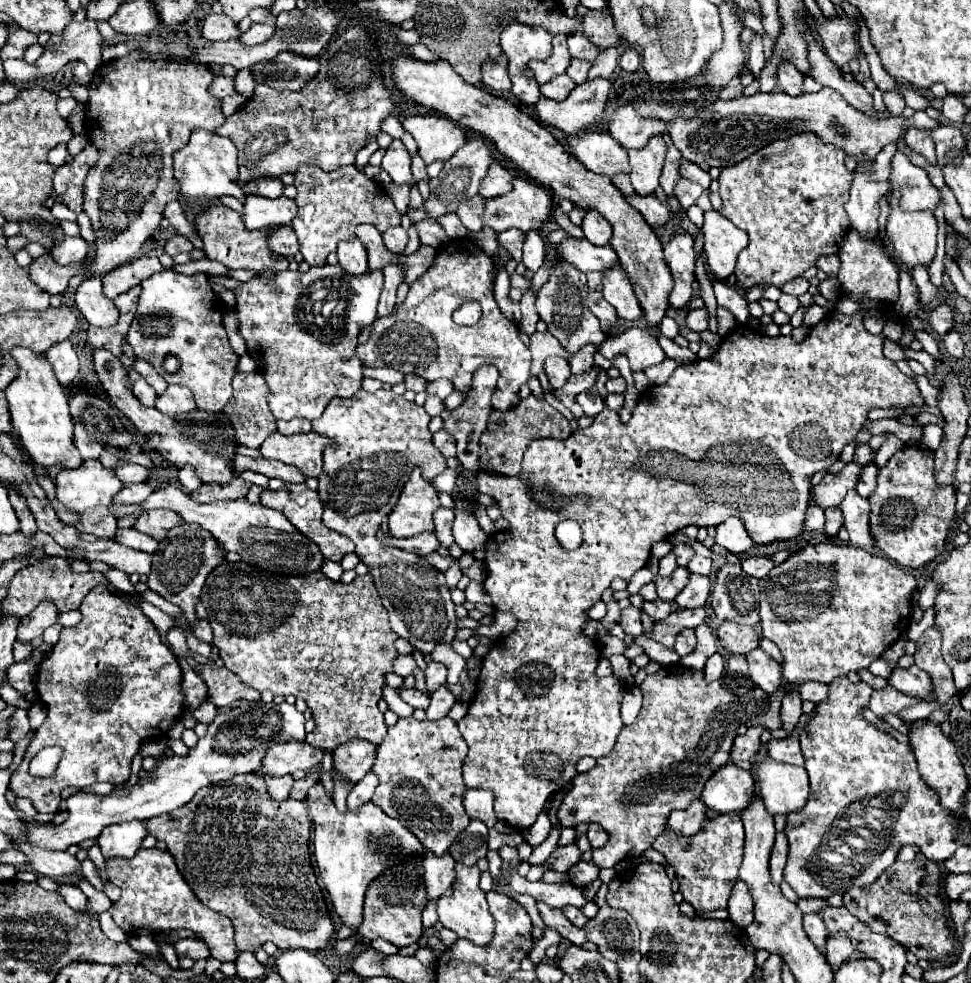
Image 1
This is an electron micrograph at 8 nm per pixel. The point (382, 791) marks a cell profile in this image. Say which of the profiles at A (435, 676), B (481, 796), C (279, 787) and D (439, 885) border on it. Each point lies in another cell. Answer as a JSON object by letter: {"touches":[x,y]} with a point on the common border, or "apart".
{"A":"apart","B":{"touches":[463,805]},"C":"apart","D":{"touches":[434,854]}}

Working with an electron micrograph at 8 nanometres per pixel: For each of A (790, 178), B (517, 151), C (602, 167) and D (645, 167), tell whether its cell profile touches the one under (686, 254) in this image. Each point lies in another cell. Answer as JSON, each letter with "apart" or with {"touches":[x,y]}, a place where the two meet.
{"A":"apart","B":{"touches":[670,274]},"C":"apart","D":"apart"}

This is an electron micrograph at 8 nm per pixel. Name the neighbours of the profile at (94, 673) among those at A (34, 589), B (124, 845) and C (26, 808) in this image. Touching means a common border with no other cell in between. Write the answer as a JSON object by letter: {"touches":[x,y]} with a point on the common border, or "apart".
{"A":{"touches":[95,587]},"B":"apart","C":{"touches":[30,802]}}

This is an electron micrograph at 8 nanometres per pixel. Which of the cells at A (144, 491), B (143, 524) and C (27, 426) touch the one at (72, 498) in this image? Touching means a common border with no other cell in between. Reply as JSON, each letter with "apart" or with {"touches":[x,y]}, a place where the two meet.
{"A":{"touches":[117,493]},"B":"apart","C":{"touches":[73,467]}}

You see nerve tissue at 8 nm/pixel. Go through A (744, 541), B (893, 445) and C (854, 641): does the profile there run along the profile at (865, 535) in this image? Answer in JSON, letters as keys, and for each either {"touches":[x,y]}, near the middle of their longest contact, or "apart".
{"A":"apart","B":"apart","C":{"touches":[859,546]}}

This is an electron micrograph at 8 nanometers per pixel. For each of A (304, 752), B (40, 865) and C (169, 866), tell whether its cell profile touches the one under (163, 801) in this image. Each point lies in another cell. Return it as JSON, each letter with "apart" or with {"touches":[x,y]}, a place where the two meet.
{"A":{"touches":[278,742]},"B":{"touches":[43,847]},"C":"apart"}

